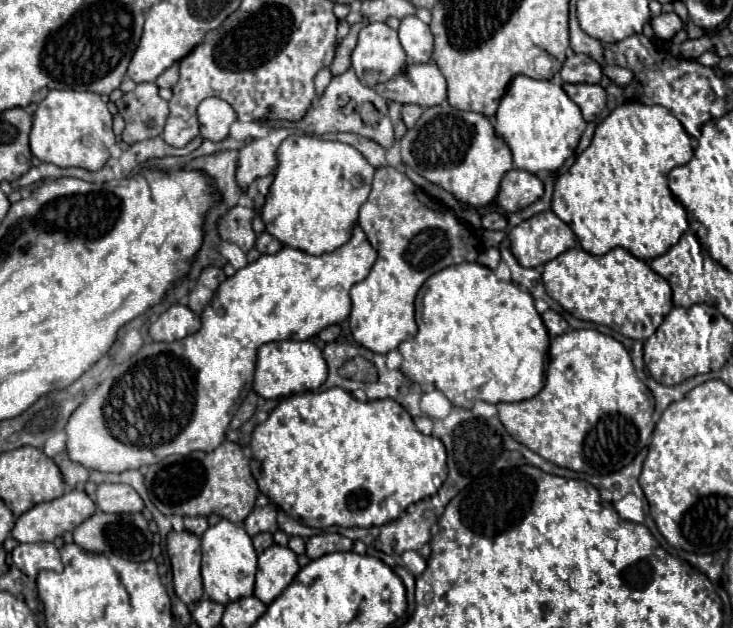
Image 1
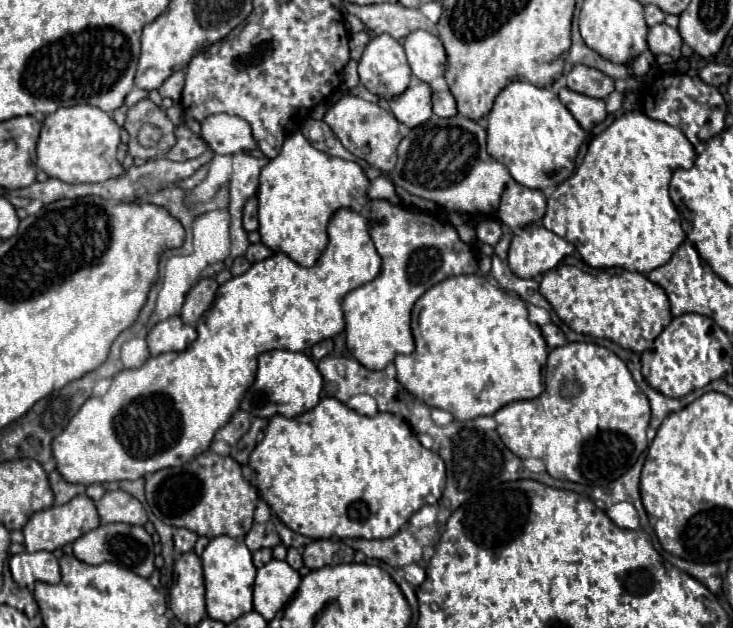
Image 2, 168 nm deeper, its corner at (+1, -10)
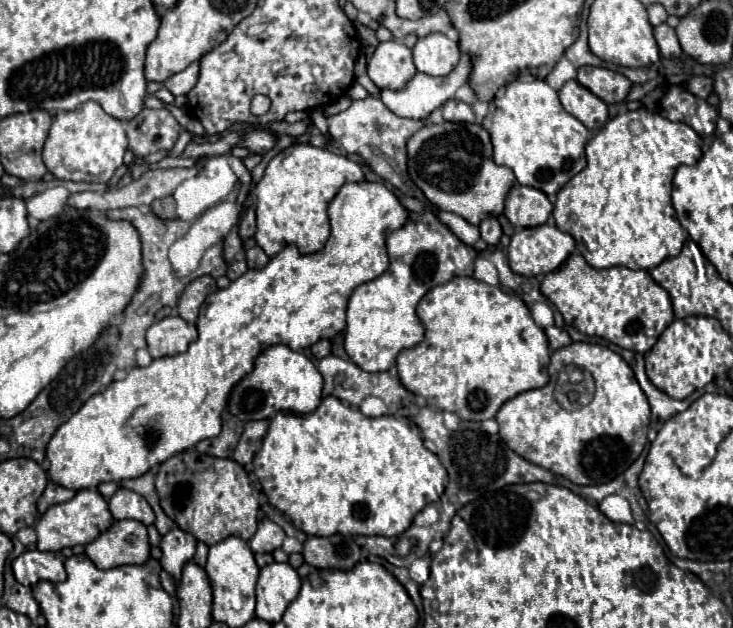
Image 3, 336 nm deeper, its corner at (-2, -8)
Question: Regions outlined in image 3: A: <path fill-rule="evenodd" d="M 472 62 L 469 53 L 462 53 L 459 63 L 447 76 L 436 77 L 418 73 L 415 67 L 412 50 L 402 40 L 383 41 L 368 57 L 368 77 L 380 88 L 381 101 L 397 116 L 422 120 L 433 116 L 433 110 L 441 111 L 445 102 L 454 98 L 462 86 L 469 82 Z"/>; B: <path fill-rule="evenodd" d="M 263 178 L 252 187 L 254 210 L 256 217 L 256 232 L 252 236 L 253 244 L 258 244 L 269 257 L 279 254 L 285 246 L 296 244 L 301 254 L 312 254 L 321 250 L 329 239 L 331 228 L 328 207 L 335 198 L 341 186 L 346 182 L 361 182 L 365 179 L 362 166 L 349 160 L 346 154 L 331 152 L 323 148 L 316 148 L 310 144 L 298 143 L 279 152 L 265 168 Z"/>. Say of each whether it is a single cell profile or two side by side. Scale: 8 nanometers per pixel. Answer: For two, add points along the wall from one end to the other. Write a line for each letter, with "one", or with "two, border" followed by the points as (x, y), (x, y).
A: two, border (417, 72), (402, 89), (396, 90), (385, 87), (380, 90)
B: one

